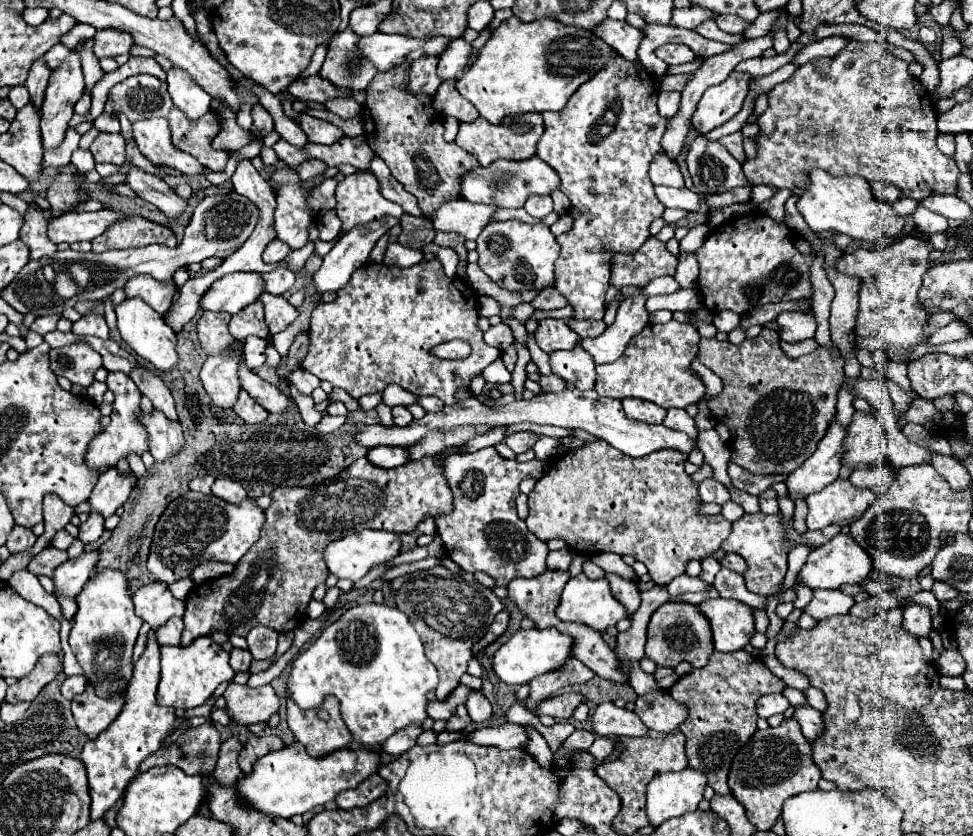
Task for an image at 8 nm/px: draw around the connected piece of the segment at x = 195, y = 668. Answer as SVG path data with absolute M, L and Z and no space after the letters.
M199 637L187 647L161 647L161 681L157 691L157 703L175 709L193 709L203 705L219 683L231 681L235 671L229 665L229 653L223 651L211 637Z

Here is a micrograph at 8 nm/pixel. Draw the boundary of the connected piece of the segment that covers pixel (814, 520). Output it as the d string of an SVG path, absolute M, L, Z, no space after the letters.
M849 479L833 481L823 487L819 493L807 497L807 527L823 529L827 525L851 525L857 521L867 507L875 501L875 493L871 489L855 489Z

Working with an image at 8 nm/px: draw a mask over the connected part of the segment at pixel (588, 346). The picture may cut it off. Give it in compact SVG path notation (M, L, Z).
M639 293L627 297L615 315L615 321L599 335L581 341L581 347L593 357L595 365L611 363L623 355L627 343L647 327L649 315L643 309L645 297Z

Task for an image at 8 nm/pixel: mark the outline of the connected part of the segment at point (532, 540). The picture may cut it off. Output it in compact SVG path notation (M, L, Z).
M495 447L479 449L475 453L457 453L445 459L443 475L453 491L453 509L435 515L435 525L449 557L463 571L489 573L489 577L503 587L515 577L537 577L547 571L547 545L539 541L515 513L519 483L525 477L539 479L543 473L543 461L507 461L495 451Z

